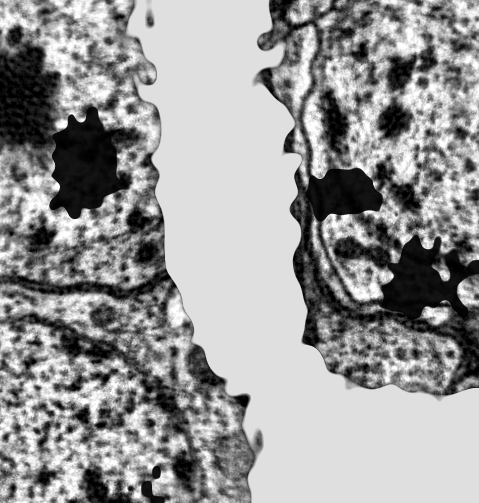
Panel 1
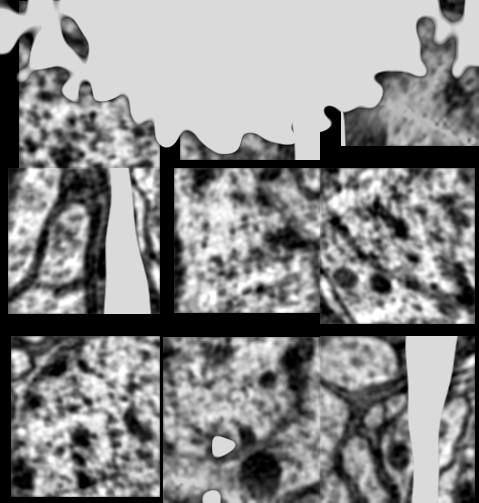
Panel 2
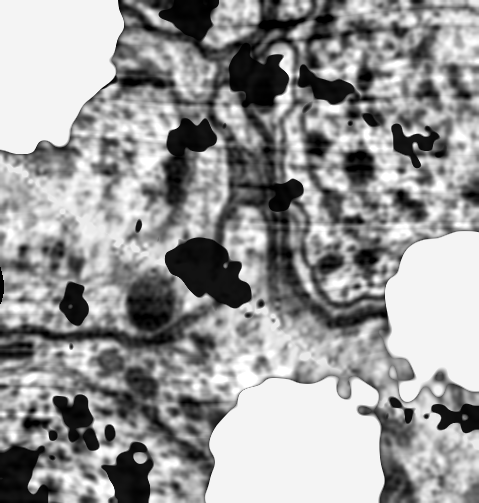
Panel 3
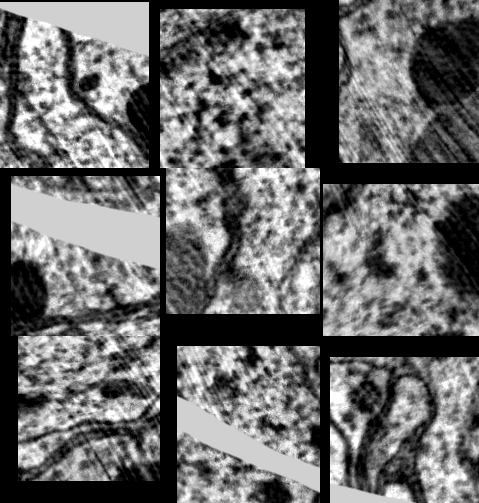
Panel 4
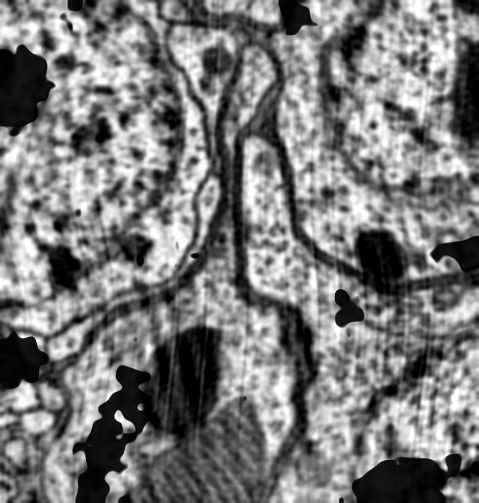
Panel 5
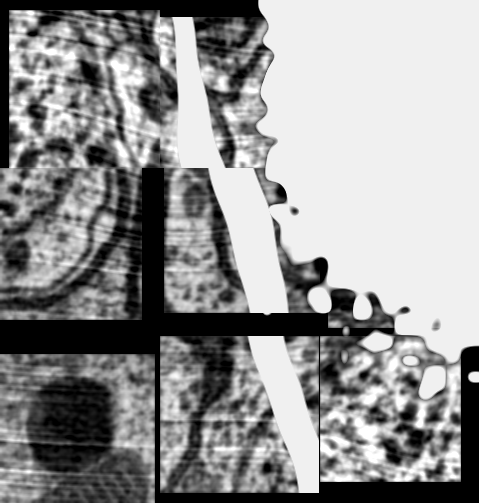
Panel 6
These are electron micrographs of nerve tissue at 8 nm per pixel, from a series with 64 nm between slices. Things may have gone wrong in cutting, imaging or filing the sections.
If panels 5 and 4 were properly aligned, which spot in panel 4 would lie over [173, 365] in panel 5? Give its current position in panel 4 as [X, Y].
[438, 48]

